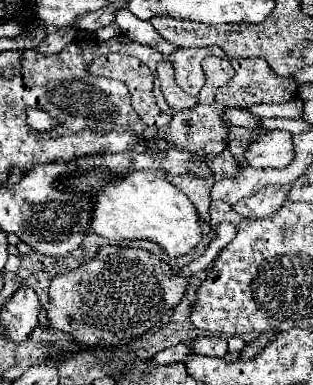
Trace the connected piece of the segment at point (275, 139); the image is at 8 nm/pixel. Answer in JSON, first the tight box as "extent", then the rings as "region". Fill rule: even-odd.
{"extent":[246,130,294,168],"region":[[[274,130],[258,142],[250,144],[246,158],[254,168],[286,168],[294,158],[292,134]]]}

